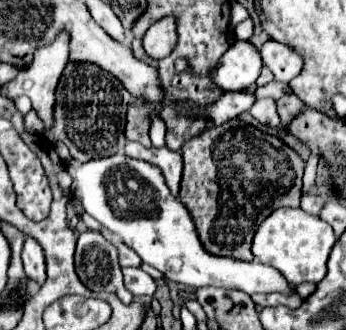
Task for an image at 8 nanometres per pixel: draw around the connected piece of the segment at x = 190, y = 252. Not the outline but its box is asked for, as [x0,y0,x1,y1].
[67,152,293,294]

